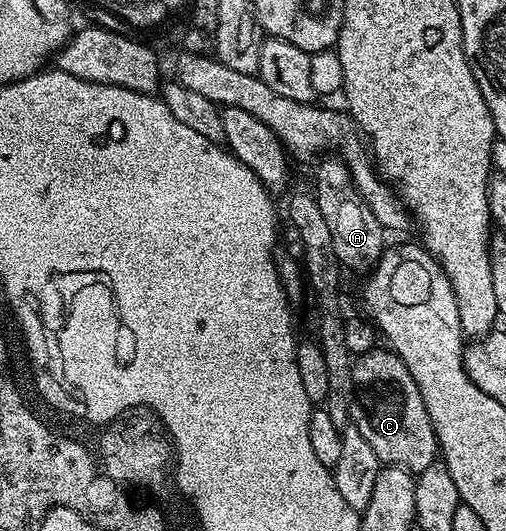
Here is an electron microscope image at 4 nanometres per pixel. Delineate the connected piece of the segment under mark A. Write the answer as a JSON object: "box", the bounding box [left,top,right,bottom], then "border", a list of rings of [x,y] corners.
{"box":[314,157,386,271],"border":[[[324,157],[320,161],[321,163],[316,167],[314,192],[318,207],[322,209],[323,220],[326,221],[330,236],[333,238],[337,261],[345,268],[353,267],[356,271],[362,270],[363,267],[371,269],[386,250],[384,227],[378,221],[378,217],[370,213],[366,201],[362,201],[362,193],[354,185],[354,177],[348,166],[335,157]]]}

